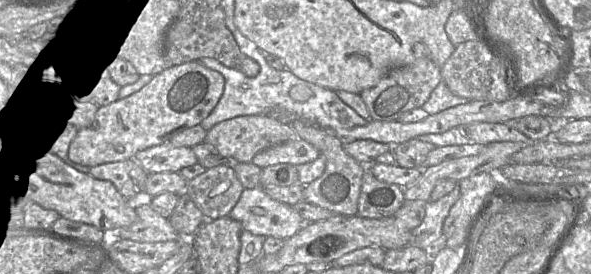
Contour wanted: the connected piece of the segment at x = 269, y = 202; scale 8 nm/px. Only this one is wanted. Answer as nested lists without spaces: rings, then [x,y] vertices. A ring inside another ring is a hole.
[[[262,187],[244,188],[229,217],[254,235],[288,239],[306,222],[291,205],[274,200]]]

